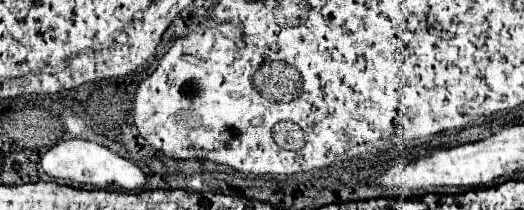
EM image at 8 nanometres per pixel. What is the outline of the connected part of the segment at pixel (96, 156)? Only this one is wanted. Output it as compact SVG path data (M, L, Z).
M70 139L46 151L42 155L42 169L54 179L70 179L80 185L92 185L94 189L116 187L122 191L132 191L146 183L146 175L132 161L118 157L108 147L102 147L92 141L82 141L82 139Z

